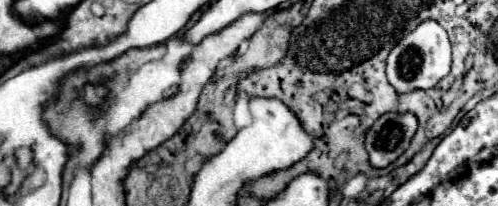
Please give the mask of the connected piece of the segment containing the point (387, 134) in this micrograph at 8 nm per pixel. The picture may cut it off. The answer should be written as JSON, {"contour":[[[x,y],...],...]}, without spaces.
{"contour":[[[387,113],[379,117],[367,131],[365,149],[369,153],[369,163],[377,169],[393,163],[411,143],[417,131],[417,117],[411,113],[397,115]]]}

